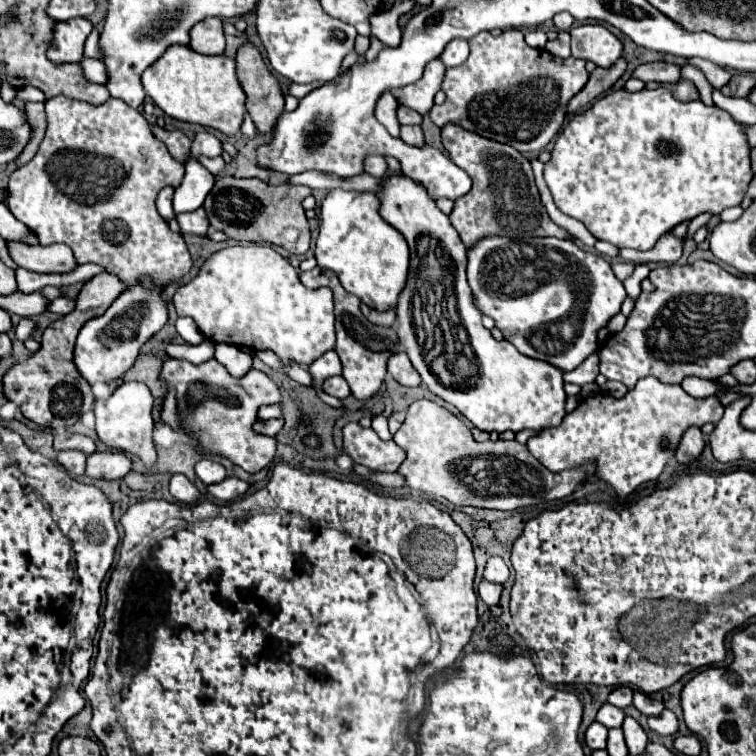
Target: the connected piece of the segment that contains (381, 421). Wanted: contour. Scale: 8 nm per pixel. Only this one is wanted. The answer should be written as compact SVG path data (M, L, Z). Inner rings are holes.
M373 417L373 431L381 437L381 439L391 439L391 433L387 429L387 417Z

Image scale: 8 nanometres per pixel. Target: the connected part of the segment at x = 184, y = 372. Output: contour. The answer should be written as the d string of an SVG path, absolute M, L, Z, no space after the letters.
M167 359L163 361L161 379L175 391L181 431L197 443L201 453L225 457L247 473L257 473L271 463L277 441L257 433L253 425L257 421L259 407L277 403L281 397L279 387L263 371L249 369L243 377L233 377L217 359L209 359L201 365Z

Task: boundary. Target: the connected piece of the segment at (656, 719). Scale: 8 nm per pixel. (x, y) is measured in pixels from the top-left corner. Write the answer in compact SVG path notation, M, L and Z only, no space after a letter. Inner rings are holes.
M665 709L659 715L649 717L647 723L649 723L649 729L655 731L655 733L659 733L659 735L675 735L677 733L677 725L679 725L675 713L669 711L669 709Z

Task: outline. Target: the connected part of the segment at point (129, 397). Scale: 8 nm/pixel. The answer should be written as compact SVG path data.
M123 383L113 391L113 395L105 401L95 403L97 417L97 435L101 443L109 449L123 451L129 455L137 455L147 469L157 463L157 451L153 443L153 395L145 383Z

